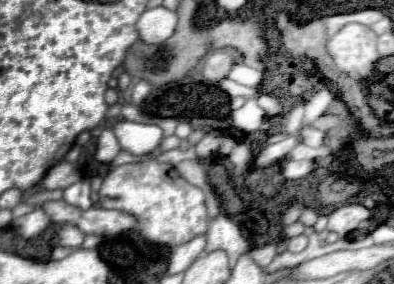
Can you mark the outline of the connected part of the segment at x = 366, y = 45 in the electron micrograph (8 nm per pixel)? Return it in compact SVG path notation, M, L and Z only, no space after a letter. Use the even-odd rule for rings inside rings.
M348 24L328 42L328 52L346 74L356 74L364 82L376 66L378 36L362 24Z

